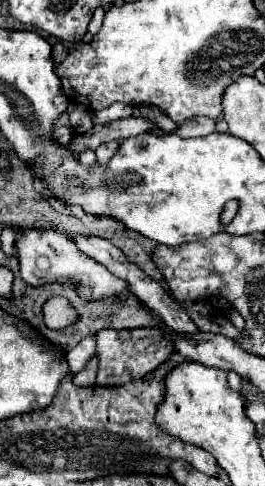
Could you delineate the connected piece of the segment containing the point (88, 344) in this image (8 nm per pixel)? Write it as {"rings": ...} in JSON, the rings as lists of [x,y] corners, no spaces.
{"rings":[[[92,336],[92,338],[86,338],[84,342],[80,342],[78,346],[74,346],[66,354],[66,362],[68,362],[72,374],[78,374],[78,372],[82,372],[86,368],[88,360],[94,356],[94,346],[96,346],[96,340]]]}

